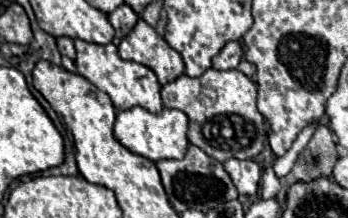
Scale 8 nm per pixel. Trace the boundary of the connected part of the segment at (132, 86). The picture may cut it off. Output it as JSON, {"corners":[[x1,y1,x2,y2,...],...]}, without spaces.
{"corners":[[75,40,75,48,77,48,77,58,75,58,75,66,77,72,81,76,85,76,89,82,93,82,99,90,107,92,113,100,115,110,129,110,133,106,141,106,149,112,161,112,163,110,163,102,161,102,161,84,155,76,155,72,143,64,137,62,127,62,119,58,117,46,115,44,91,44,85,40]]}

